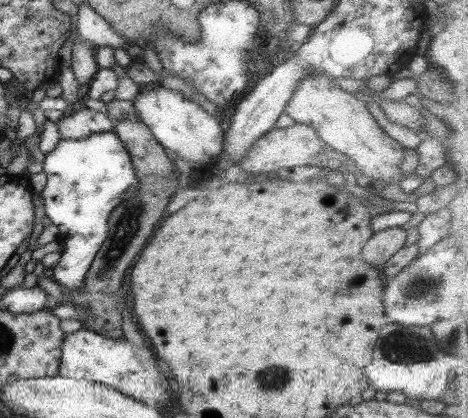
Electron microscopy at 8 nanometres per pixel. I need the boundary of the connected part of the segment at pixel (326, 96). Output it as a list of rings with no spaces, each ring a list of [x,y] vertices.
[[[311,74],[306,76],[296,87],[294,95],[286,103],[284,113],[294,122],[308,125],[318,133],[328,146],[346,155],[360,167],[362,174],[377,183],[400,184],[406,176],[400,174],[398,163],[404,159],[406,148],[391,138],[376,122],[364,101],[346,92],[330,76]]]

